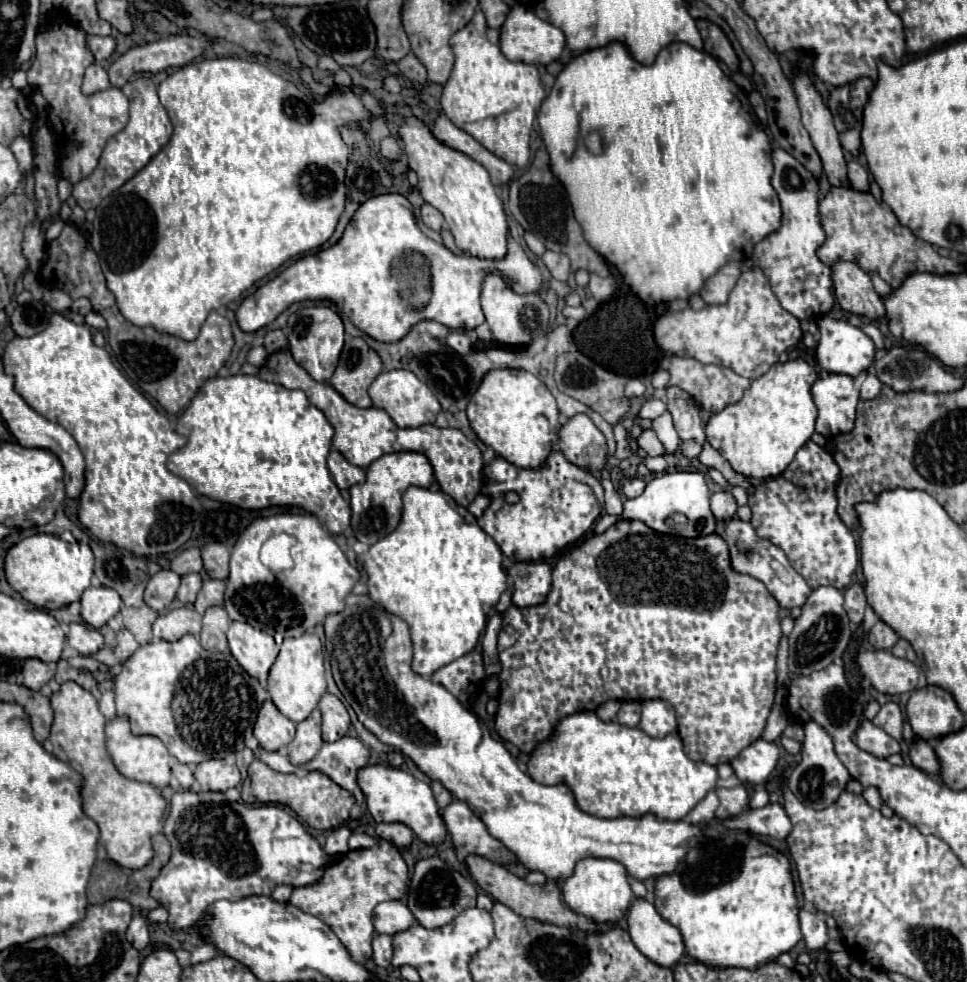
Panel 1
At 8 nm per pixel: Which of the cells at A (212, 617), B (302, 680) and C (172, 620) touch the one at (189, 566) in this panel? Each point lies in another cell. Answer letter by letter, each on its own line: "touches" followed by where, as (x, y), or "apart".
A: apart
B: apart
C: apart

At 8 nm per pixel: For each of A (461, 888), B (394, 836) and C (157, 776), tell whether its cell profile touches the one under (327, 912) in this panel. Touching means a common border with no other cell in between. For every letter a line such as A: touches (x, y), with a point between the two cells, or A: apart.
A: touches (407, 886)
B: touches (390, 843)
C: apart

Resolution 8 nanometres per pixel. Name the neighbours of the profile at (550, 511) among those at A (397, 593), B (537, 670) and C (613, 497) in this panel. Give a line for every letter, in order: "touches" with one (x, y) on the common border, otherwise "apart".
A: touches (491, 538)
B: touches (574, 544)
C: touches (603, 494)

